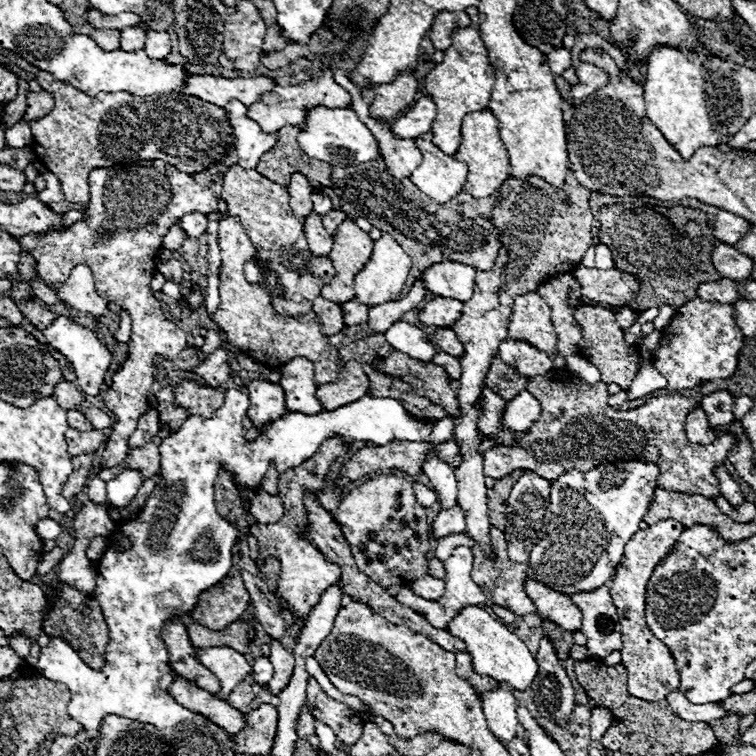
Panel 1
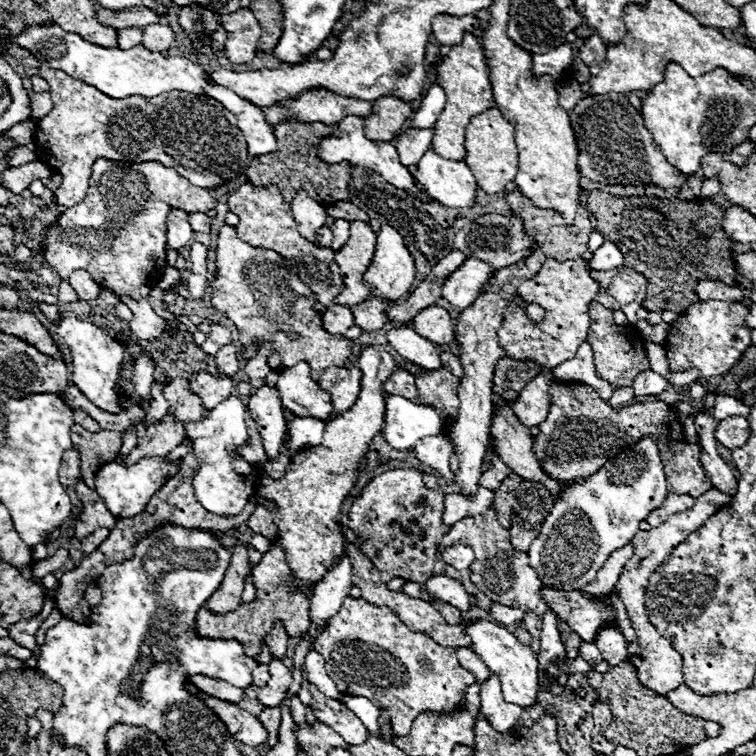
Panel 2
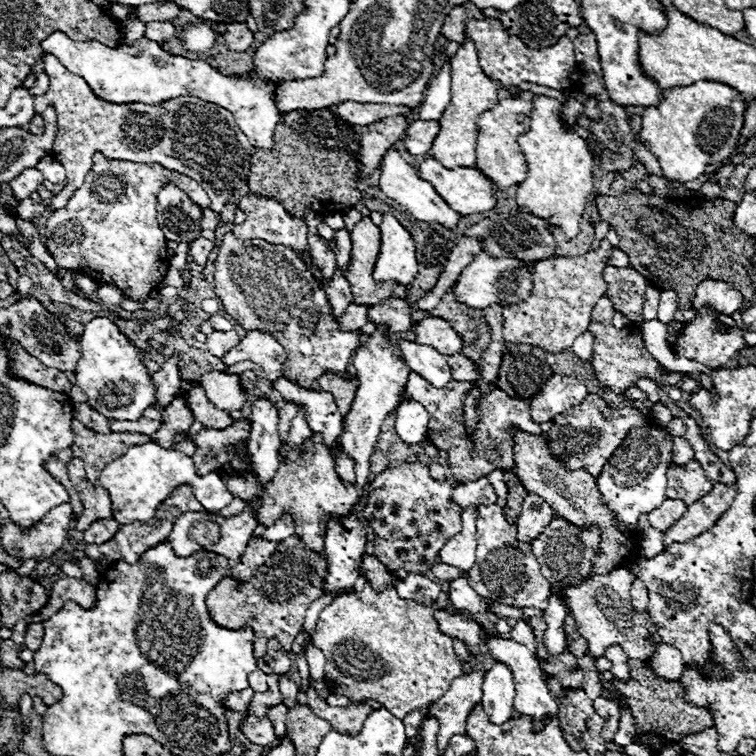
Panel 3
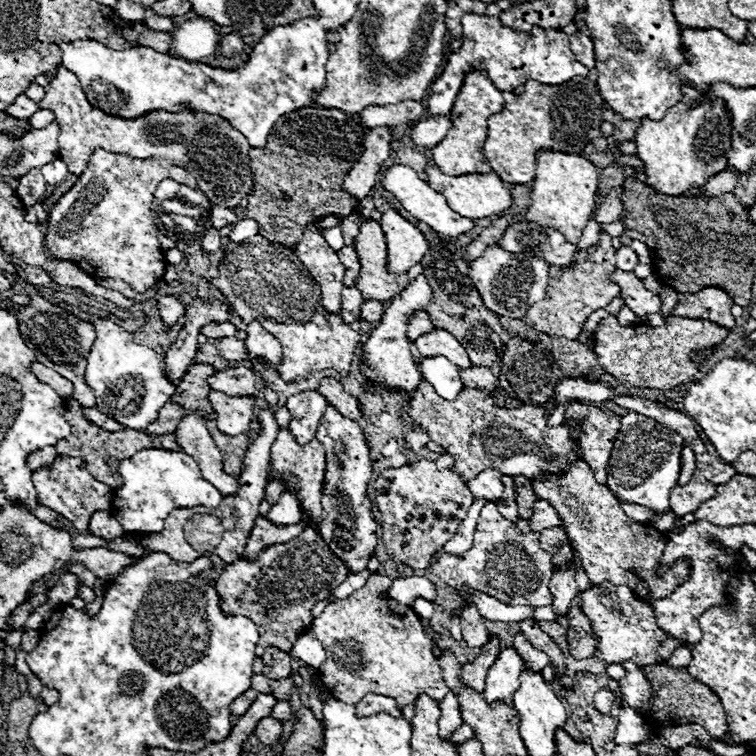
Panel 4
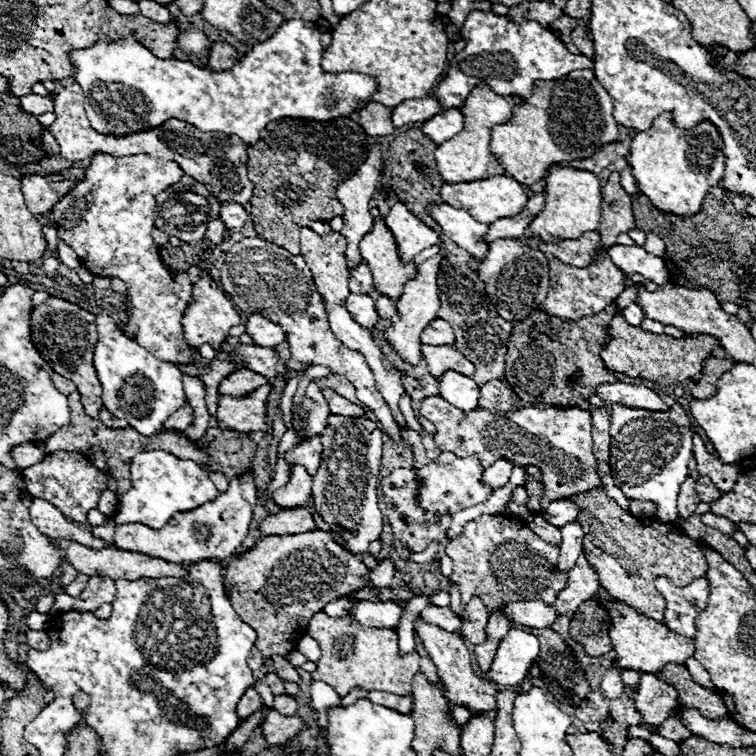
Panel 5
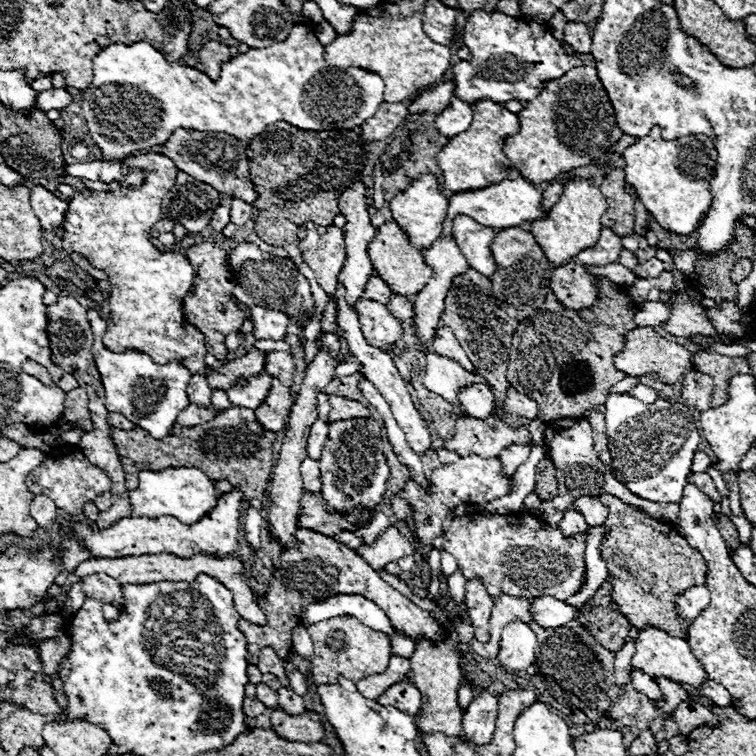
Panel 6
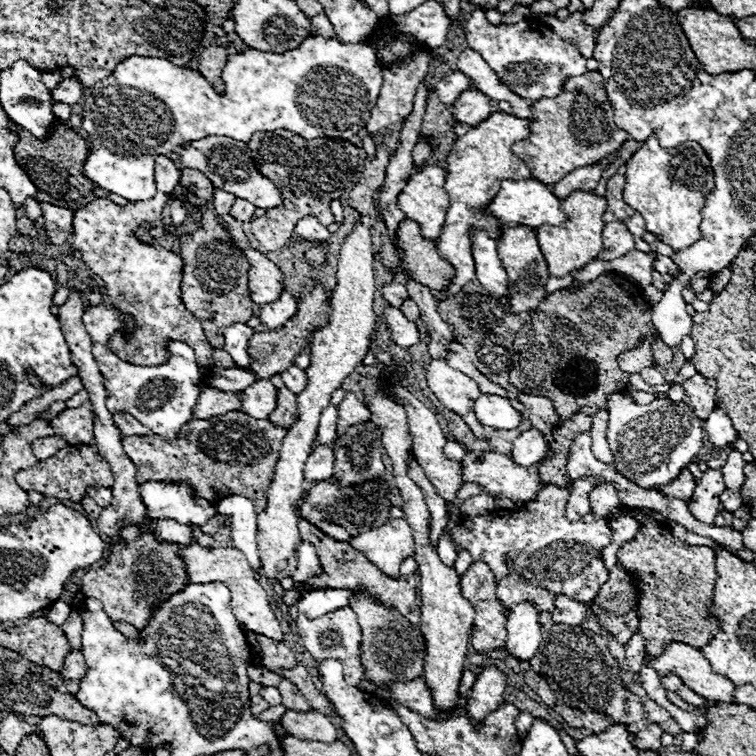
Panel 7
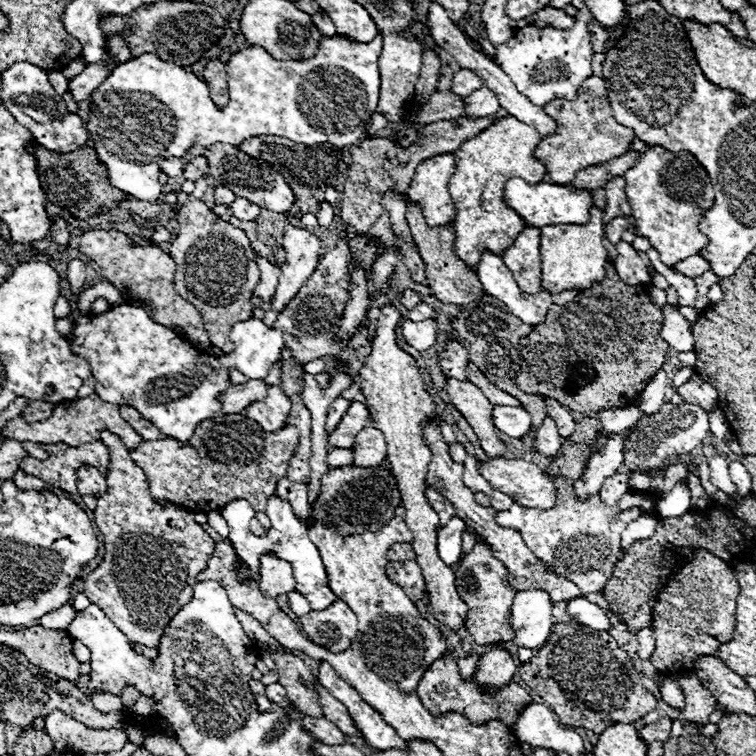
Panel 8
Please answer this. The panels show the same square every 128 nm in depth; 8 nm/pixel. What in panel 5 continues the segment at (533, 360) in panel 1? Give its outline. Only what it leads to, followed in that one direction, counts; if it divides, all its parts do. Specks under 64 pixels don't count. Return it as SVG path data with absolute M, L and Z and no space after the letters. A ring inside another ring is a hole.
M612 172L606 186L602 188L602 220L598 224L600 248L616 244L616 236L636 228L630 196L620 186L620 174ZM602 252L602 256L598 256L590 266L584 266L584 268L566 266L564 262L554 260L554 258L550 258L548 262L550 262L550 280L552 280L550 292L548 292L548 298L542 304L538 304L538 310L550 316L558 316L560 320L576 322L584 316L596 314L604 310L608 304L612 304L616 296L626 288L624 274L610 260L608 252Z

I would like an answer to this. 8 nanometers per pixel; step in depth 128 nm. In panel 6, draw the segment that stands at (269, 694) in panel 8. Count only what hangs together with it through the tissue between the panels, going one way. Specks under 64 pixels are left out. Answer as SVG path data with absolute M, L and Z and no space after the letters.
M260 682L256 684L256 696L262 704L266 704L268 708L276 708L278 706L278 698L276 698L276 690L272 690L268 684Z

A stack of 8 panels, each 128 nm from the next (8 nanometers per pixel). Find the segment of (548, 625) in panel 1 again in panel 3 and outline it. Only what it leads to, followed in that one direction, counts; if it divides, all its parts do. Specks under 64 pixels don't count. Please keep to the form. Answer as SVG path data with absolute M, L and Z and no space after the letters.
M566 616L564 628L566 628L566 646L568 646L568 652L574 654L574 656L584 656L586 650L588 650L588 644L586 644L586 640L580 636L580 632L578 632L576 622L574 622L572 616Z

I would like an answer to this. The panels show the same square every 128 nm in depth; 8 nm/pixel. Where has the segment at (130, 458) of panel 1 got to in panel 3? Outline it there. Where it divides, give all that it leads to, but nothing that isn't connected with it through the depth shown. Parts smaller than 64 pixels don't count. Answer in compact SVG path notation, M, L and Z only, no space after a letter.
M176 396L162 414L162 426L156 432L156 444L162 448L174 448L174 440L178 434L186 434L192 426L194 416L186 406L182 396Z

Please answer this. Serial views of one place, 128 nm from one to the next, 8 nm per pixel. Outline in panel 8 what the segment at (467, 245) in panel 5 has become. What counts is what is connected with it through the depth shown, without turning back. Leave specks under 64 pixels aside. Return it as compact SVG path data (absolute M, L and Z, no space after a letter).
M484 250L476 266L476 276L486 294L506 304L508 312L518 316L524 324L540 324L546 318L546 310L552 304L552 294L542 290L538 296L524 294L514 282L512 272L504 266L502 258Z

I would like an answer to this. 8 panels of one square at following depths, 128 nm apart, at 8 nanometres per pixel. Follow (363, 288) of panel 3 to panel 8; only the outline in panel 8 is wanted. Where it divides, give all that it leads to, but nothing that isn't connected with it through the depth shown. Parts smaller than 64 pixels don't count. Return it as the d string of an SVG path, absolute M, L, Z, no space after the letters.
M410 206L408 214L406 214L408 226L410 226L410 234L414 238L414 244L424 260L424 268L426 268L426 280L434 292L434 296L440 302L446 304L464 304L464 302L474 302L478 300L484 290L476 278L476 272L470 270L468 266L464 266L464 262L460 262L454 254L454 230L452 224L446 226L438 226L438 228L430 228L422 216L422 210L418 206Z

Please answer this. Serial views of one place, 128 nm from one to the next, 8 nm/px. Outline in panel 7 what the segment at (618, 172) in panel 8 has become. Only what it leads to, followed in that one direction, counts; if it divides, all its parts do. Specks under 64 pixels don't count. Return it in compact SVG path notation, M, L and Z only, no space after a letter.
M600 164L582 166L578 170L570 172L568 176L564 176L560 182L556 182L552 186L552 192L560 200L564 200L574 190L586 190L586 192L590 192L590 190L594 190L598 186L598 180L602 176L602 170L604 170L604 166L600 166Z

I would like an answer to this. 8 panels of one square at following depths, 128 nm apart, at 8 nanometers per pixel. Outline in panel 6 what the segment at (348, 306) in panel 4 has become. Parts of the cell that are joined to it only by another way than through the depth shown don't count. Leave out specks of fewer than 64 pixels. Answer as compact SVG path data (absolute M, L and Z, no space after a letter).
M360 298L354 310L360 318L362 332L370 344L388 348L392 342L396 342L402 336L400 322L394 316L390 316L384 304L378 304L368 298Z

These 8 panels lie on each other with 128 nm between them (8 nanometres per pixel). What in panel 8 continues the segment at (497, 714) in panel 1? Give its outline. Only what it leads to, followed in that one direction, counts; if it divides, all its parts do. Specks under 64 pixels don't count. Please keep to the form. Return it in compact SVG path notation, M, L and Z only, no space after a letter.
M526 590L518 592L512 602L512 620L510 626L514 630L514 644L518 648L540 648L550 634L552 628L552 604L548 594L542 590Z

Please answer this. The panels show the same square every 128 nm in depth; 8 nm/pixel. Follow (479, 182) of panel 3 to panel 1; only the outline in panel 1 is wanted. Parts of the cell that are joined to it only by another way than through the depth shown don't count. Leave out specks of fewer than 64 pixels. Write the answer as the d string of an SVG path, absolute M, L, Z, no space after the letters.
M422 136L414 140L418 150L422 152L420 166L410 174L414 186L418 186L426 196L440 204L448 202L452 196L462 192L462 186L468 176L468 166L444 154L438 146L434 146Z

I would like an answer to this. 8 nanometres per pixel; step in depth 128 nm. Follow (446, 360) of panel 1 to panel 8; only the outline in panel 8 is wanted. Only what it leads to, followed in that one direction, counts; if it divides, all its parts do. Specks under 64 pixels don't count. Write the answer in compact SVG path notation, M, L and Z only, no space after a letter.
M544 396L544 408L546 408L546 416L550 416L556 422L558 434L560 436L570 436L570 432L574 432L574 416L568 408L562 408L554 398Z

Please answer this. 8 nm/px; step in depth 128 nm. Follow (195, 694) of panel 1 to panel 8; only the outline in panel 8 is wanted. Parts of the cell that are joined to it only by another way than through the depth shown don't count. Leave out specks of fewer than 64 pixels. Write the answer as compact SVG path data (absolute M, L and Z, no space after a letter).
M304 716L302 728L304 728L306 732L310 732L316 740L324 742L324 744L344 744L344 742L346 742L346 738L344 738L344 734L338 730L338 726L332 724L330 720L326 720L324 716L320 716L320 718Z

